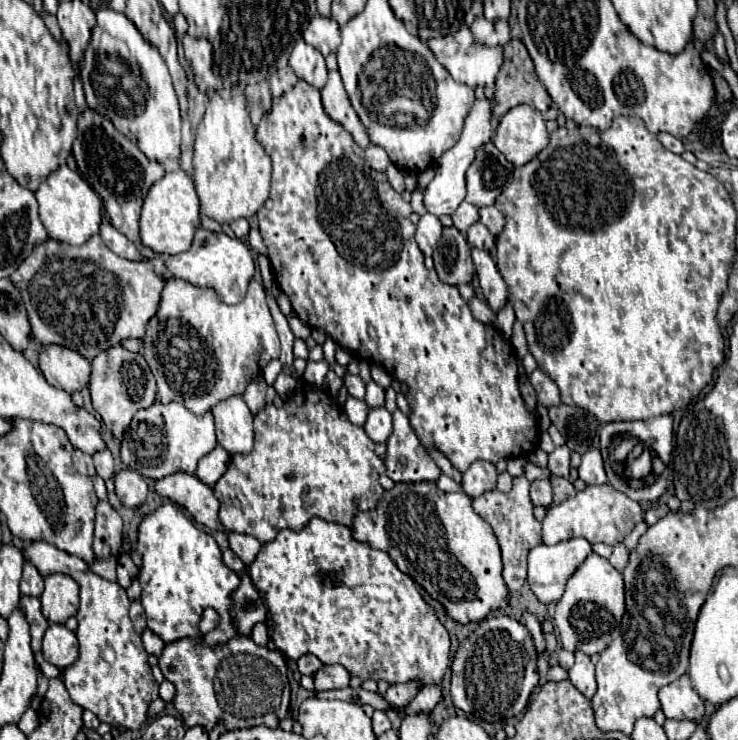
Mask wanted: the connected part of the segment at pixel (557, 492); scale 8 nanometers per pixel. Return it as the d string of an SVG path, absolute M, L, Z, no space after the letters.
M551 474L549 482L551 482L551 486L553 486L553 502L555 502L555 504L557 504L557 502L563 502L565 498L569 498L569 496L573 496L573 494L577 492L567 478L561 478L561 476Z

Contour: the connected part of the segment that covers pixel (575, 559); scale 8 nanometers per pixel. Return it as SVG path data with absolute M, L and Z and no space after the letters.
M571 538L567 542L559 542L555 546L535 546L529 552L529 586L533 590L533 594L543 602L543 604L551 604L557 602L567 586L567 580L577 572L577 568L585 562L587 556L593 554L591 544L585 538Z

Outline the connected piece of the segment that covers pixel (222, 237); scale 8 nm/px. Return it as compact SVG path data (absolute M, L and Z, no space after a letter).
M199 228L195 232L193 246L187 252L165 256L163 260L175 278L181 278L199 288L215 288L221 294L221 300L227 304L237 304L245 296L247 284L255 274L253 254L243 240L231 238L225 232L211 232L207 228Z

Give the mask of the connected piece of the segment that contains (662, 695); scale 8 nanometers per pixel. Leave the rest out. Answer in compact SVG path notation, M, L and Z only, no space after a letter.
M683 674L677 682L663 686L659 690L659 702L665 716L671 720L691 720L699 724L705 716L705 704L693 690L687 674Z

